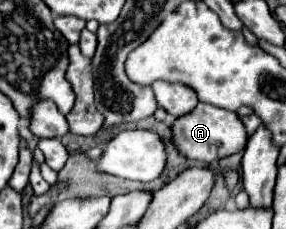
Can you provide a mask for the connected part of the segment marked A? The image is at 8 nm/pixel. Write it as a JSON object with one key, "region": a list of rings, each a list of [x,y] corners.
{"region":[[[199,102],[189,114],[185,114],[173,122],[171,138],[173,138],[173,146],[177,148],[177,152],[181,156],[185,156],[189,160],[199,160],[205,164],[211,164],[219,158],[235,154],[241,148],[245,148],[245,144],[247,144],[245,128],[241,126],[241,120],[235,112],[217,108],[213,104],[203,104],[203,102]]]}

